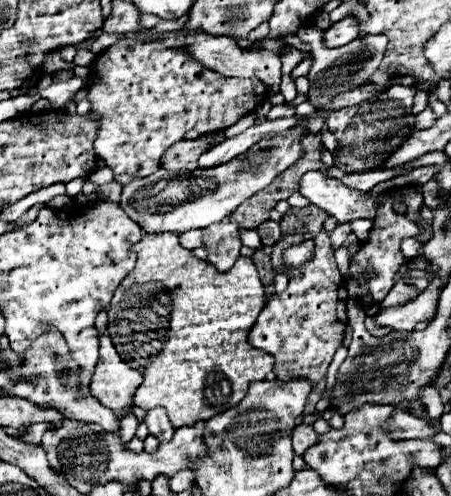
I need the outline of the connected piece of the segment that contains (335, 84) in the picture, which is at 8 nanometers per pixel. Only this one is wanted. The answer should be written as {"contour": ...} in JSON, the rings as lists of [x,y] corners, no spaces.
{"contour":[[[306,25],[298,31],[298,37],[310,45],[310,57],[312,57],[312,67],[308,73],[308,81],[310,81],[310,89],[308,89],[308,101],[312,103],[312,107],[324,107],[326,103],[330,103],[330,99],[338,93],[344,93],[348,89],[356,89],[360,83],[366,83],[374,71],[380,67],[386,45],[388,45],[388,37],[378,33],[378,35],[364,35],[354,39],[352,43],[344,45],[344,47],[326,47],[322,43],[322,29],[318,29],[316,25]]]}

